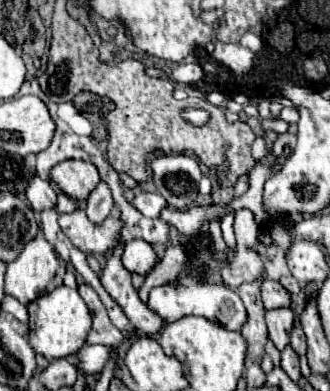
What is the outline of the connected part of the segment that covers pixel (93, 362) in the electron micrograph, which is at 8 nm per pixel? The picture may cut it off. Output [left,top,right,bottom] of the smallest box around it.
[78,346,112,374]

